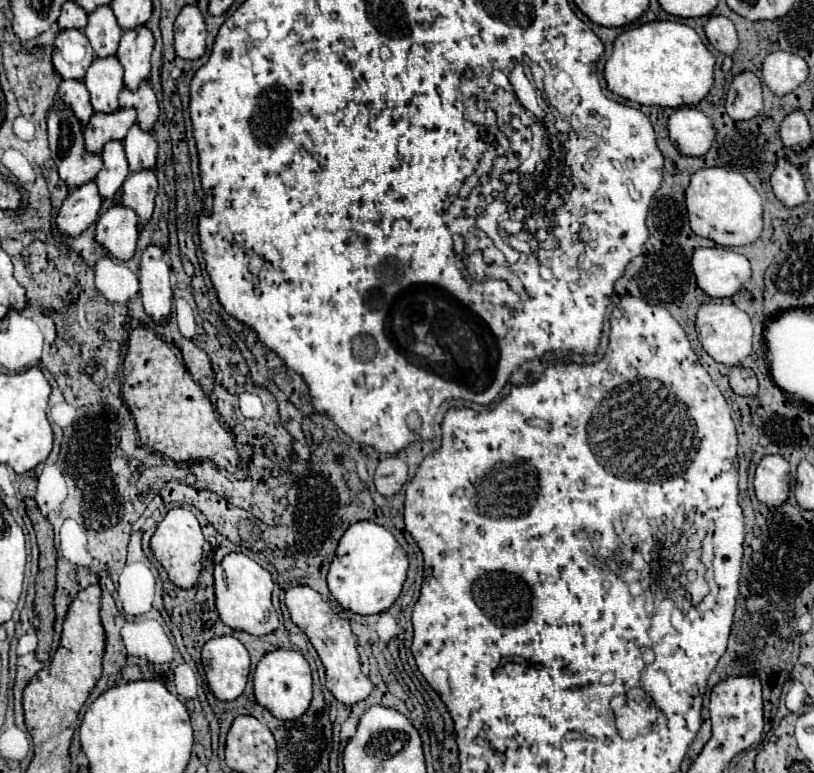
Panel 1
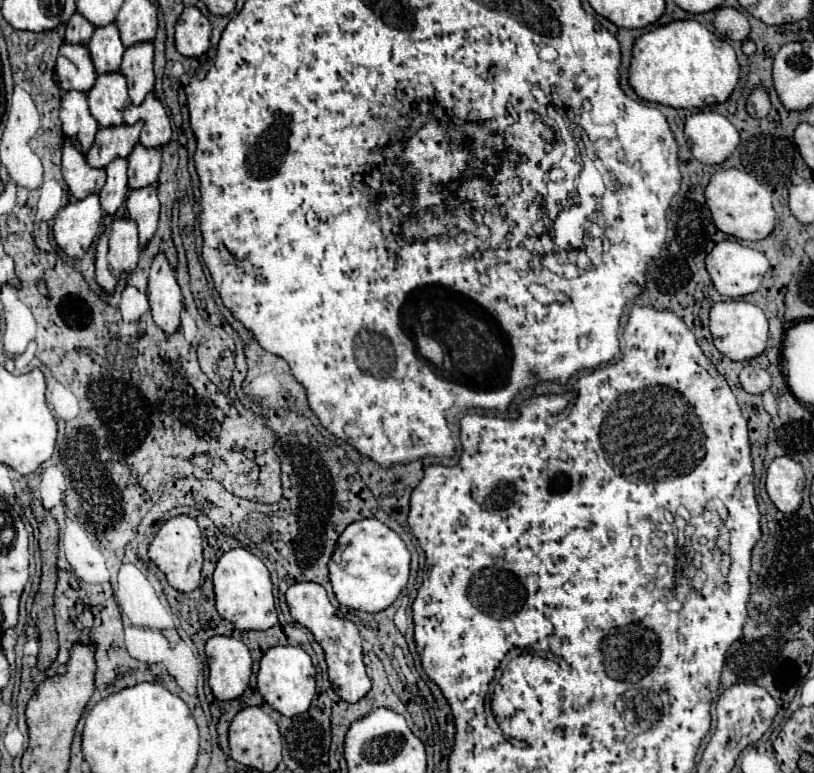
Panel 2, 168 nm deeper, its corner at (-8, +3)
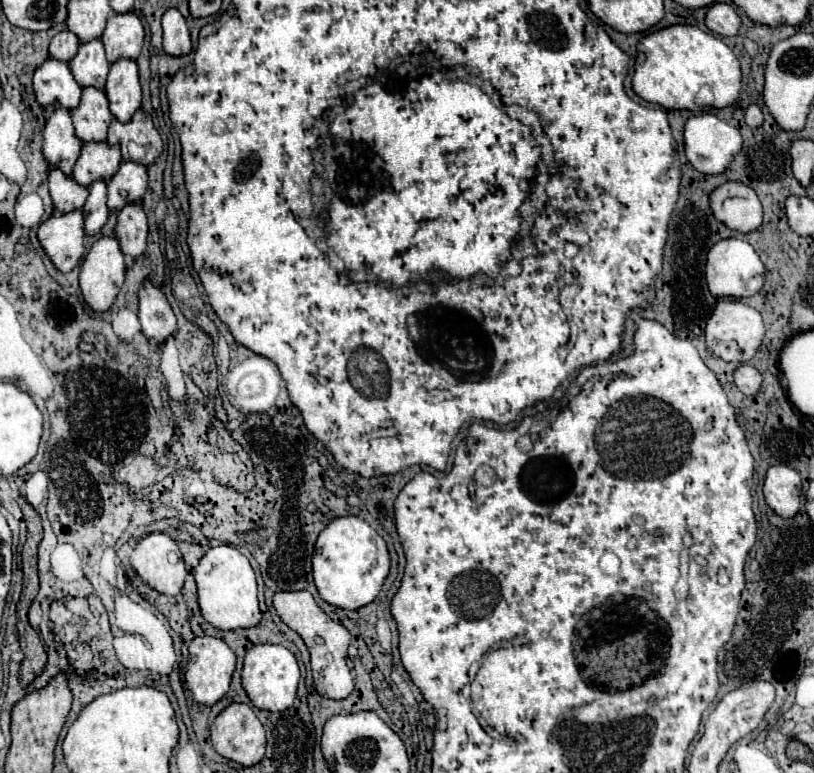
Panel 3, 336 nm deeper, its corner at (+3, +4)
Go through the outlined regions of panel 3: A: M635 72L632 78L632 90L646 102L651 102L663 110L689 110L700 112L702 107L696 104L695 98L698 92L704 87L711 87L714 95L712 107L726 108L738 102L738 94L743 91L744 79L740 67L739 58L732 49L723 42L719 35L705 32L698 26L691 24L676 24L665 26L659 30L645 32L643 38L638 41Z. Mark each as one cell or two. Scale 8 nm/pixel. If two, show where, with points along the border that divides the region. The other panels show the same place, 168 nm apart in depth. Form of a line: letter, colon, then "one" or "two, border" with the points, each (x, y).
A: one

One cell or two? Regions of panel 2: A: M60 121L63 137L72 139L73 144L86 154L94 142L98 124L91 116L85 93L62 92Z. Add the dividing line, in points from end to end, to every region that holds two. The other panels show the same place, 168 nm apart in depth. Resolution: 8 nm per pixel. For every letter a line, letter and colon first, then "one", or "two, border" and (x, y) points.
A: one

